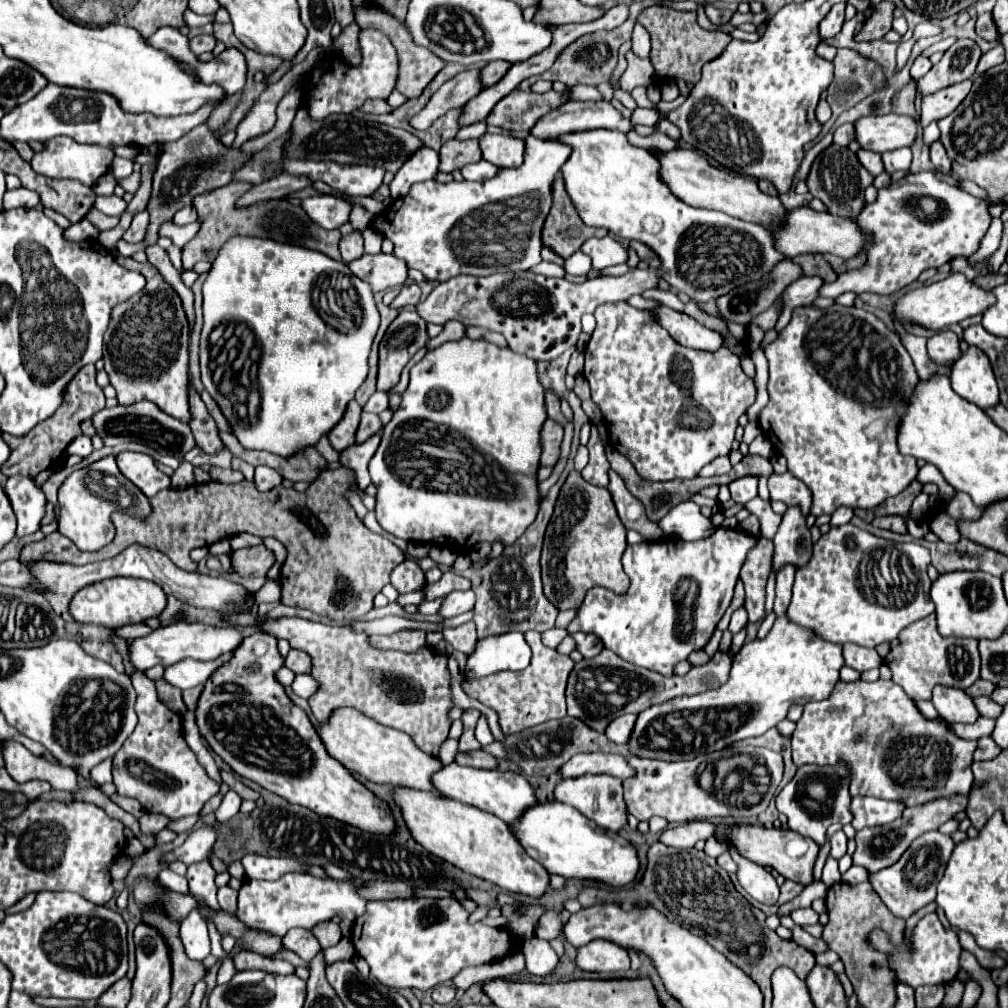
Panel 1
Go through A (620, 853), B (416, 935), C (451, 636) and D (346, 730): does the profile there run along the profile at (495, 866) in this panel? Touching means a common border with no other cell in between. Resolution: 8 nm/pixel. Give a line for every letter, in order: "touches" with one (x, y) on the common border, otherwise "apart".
A: touches (527, 852)
B: apart
C: apart
D: touches (418, 790)

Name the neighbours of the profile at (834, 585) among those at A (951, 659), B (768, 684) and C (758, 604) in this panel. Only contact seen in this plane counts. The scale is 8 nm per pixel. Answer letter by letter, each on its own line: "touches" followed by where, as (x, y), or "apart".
A: touches (912, 623)
B: touches (799, 624)
C: apart

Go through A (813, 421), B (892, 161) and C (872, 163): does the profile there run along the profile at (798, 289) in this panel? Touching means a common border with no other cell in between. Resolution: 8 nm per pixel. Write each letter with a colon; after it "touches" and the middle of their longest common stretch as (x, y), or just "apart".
A: touches (794, 309)
B: apart
C: apart

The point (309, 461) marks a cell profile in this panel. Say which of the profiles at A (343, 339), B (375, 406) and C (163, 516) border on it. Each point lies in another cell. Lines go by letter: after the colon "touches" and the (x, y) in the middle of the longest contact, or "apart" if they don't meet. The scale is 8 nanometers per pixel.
A: touches (267, 450)
B: apart
C: touches (318, 474)

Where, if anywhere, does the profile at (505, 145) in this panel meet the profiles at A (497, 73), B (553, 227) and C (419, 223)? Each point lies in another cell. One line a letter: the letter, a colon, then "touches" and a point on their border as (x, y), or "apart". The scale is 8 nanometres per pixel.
A: apart
B: apart
C: touches (523, 157)

